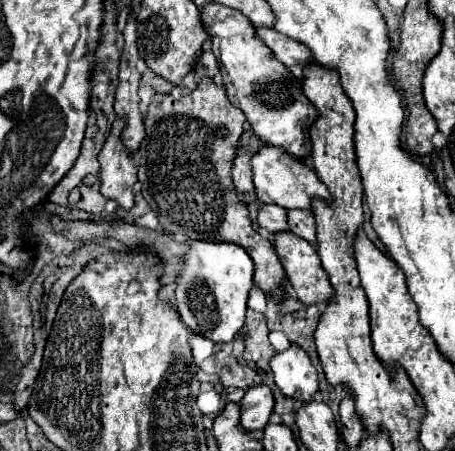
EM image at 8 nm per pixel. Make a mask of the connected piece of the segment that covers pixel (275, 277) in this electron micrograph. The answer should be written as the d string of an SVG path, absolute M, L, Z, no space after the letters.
M203 77L199 87L181 99L173 99L171 95L161 95L155 93L151 107L149 107L149 117L145 121L145 139L141 141L141 147L135 155L135 161L139 165L139 183L141 183L141 193L149 207L157 213L157 219L161 227L173 235L187 235L187 239L197 239L197 241L227 241L241 245L247 249L255 263L255 273L257 281L255 285L275 297L277 301L285 295L285 269L275 253L275 247L269 239L263 239L251 225L247 205L237 199L233 181L231 181L231 167L233 167L233 157L239 147L239 137L243 133L243 123L245 115L241 109L229 103L225 95L225 87L219 87L213 83L213 79Z

